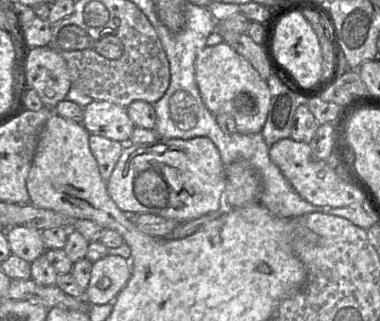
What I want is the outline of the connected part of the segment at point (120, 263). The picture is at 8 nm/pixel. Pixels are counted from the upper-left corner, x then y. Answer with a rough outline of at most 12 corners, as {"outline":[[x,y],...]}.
{"outline":[[117,255],[93,263],[84,296],[91,305],[113,301],[130,278]]}

